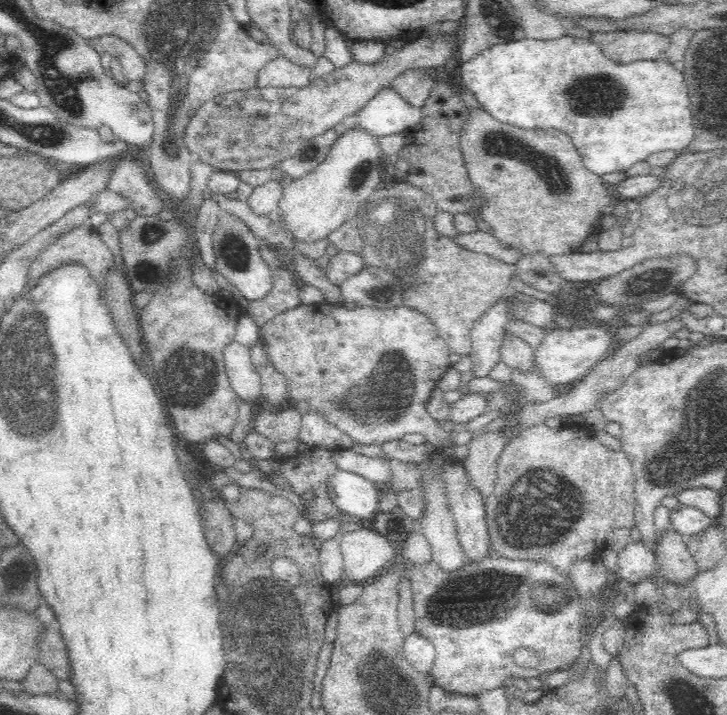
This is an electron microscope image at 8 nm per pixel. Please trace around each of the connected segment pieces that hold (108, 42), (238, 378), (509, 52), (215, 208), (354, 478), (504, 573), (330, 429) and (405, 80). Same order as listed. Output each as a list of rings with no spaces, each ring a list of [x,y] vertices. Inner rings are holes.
[[[106,34],[106,36],[98,36],[94,40],[88,40],[88,44],[102,56],[102,54],[110,54],[112,58],[116,58],[116,62],[122,66],[122,72],[128,80],[144,80],[146,76],[146,62],[144,58],[120,36],[114,34]]]
[[[234,340],[224,348],[224,360],[236,396],[250,404],[258,404],[262,400],[262,378],[252,362],[250,348]]]
[[[572,36],[556,40],[514,40],[494,44],[472,60],[462,64],[464,88],[468,88],[480,106],[496,120],[522,128],[560,128],[572,136],[578,146],[586,168],[604,176],[610,172],[628,172],[636,162],[648,160],[650,154],[660,150],[684,152],[694,138],[694,122],[688,100],[684,76],[664,58],[636,60],[632,64],[616,64],[606,58],[602,48],[592,40]]]
[[[208,194],[208,198],[202,202],[202,208],[198,210],[198,220],[194,224],[194,236],[196,236],[196,242],[200,246],[200,252],[202,252],[202,260],[204,264],[212,270],[212,274],[218,274],[218,266],[216,266],[216,254],[214,254],[214,246],[212,246],[212,234],[214,234],[214,228],[218,226],[220,222],[220,216],[222,216],[222,210],[220,206],[216,204],[216,200],[212,198],[212,194]]]
[[[338,470],[328,480],[330,500],[344,512],[360,518],[362,522],[372,522],[378,514],[380,486],[366,480],[364,476],[348,470]]]
[[[492,552],[492,556],[486,554],[480,562],[474,562],[474,560],[470,562],[470,560],[468,560],[462,568],[452,570],[452,572],[446,572],[446,570],[440,568],[440,566],[436,564],[436,560],[432,558],[432,560],[426,562],[426,564],[416,564],[414,570],[412,570],[410,580],[412,580],[412,592],[414,592],[414,624],[416,624],[416,632],[418,632],[422,638],[426,638],[426,640],[434,646],[436,656],[434,656],[434,664],[432,664],[432,676],[436,678],[436,686],[442,688],[442,690],[448,692],[448,694],[478,696],[478,694],[488,692],[488,690],[492,690],[492,688],[504,686],[510,676],[514,676],[514,678],[526,678],[526,680],[528,680],[528,678],[540,678],[540,674],[552,674],[552,672],[556,672],[556,670],[566,672],[570,664],[576,664],[576,660],[582,656],[582,652],[584,652],[584,648],[586,648],[584,598],[578,594],[578,590],[574,588],[572,580],[566,578],[566,576],[562,576],[562,574],[558,574],[558,570],[556,570],[552,564],[548,564],[548,562],[538,562],[538,560],[534,560],[534,562],[532,562],[532,560],[522,562],[522,560],[510,560],[510,558],[504,558],[504,556],[494,558],[494,552]],[[518,648],[528,648],[530,652],[536,652],[540,664],[538,664],[536,668],[522,668],[522,666],[518,666],[518,664],[514,662],[514,652],[516,652]]]
[[[312,408],[302,414],[302,432],[298,440],[308,446],[326,446],[328,450],[350,450],[354,444],[350,434],[340,432],[328,418],[324,418],[324,414],[314,412]]]
[[[406,70],[402,74],[398,74],[394,78],[394,82],[390,84],[392,92],[396,92],[400,98],[406,100],[406,104],[422,108],[426,104],[426,100],[432,94],[434,88],[434,80],[428,74],[422,74],[418,70]]]

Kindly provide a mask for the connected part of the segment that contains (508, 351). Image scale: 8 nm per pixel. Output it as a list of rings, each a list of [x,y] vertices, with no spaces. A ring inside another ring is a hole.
[[[504,334],[504,342],[500,348],[502,354],[502,362],[506,366],[510,366],[512,370],[520,370],[520,372],[538,372],[538,364],[534,360],[534,348],[524,342],[522,338]]]

